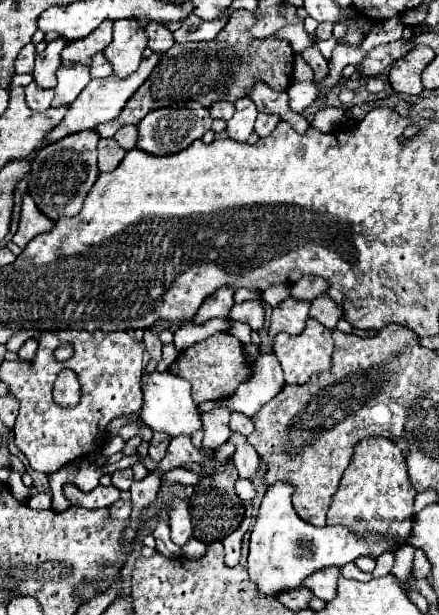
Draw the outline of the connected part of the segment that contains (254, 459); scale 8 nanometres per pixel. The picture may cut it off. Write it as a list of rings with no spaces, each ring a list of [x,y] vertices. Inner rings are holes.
[[[233,433],[233,435],[229,437],[229,443],[235,445],[233,465],[235,465],[235,469],[239,471],[239,477],[245,477],[245,479],[253,477],[253,473],[255,473],[255,469],[257,469],[257,463],[259,463],[257,451],[247,443],[245,435],[241,435],[241,433],[239,433],[239,435]]]

